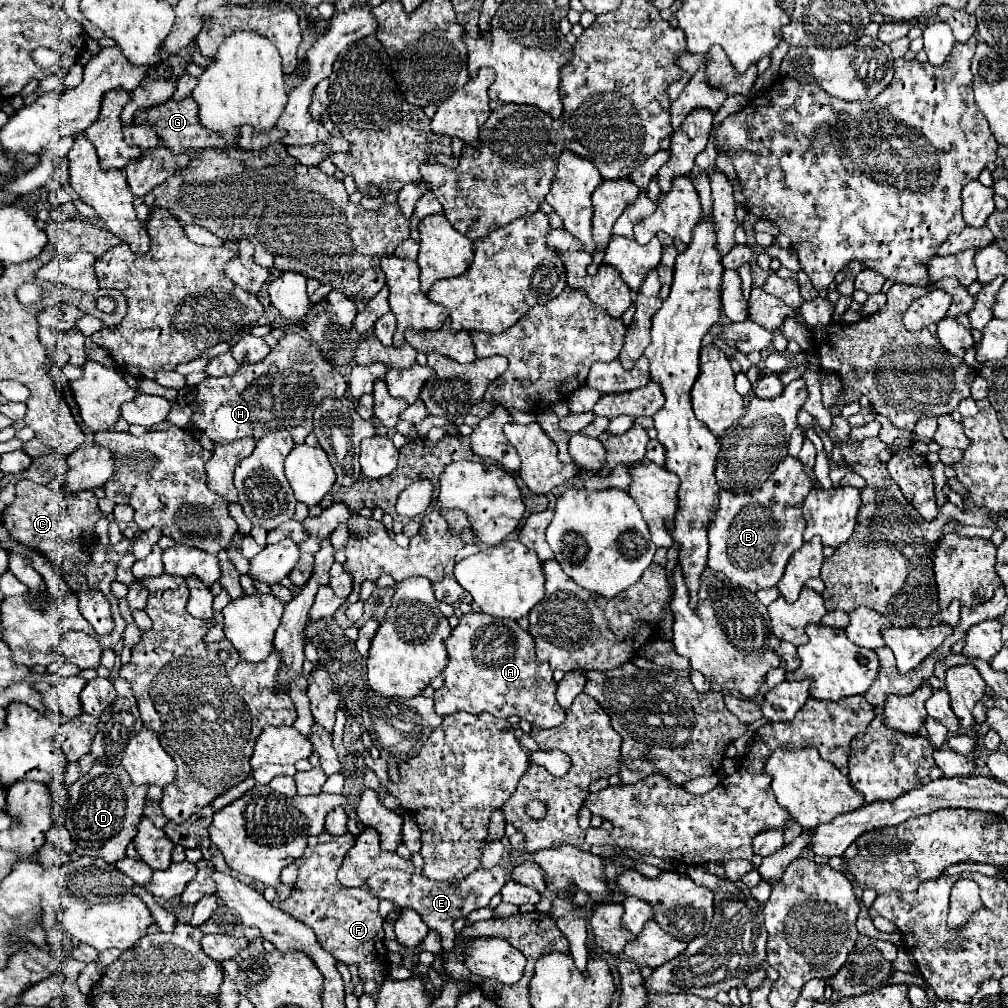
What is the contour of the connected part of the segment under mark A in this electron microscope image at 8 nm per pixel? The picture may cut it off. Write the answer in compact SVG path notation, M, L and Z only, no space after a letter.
M470 611L460 617L460 623L452 629L452 635L444 641L448 651L448 665L442 671L444 687L434 691L434 703L436 713L446 717L456 711L468 711L468 713L482 713L488 711L490 715L498 719L508 719L512 715L536 723L540 729L552 729L560 725L566 717L564 709L556 703L556 681L552 679L552 669L546 663L538 663L534 655L534 639L528 631L524 631L516 621L492 617L488 613L476 613Z

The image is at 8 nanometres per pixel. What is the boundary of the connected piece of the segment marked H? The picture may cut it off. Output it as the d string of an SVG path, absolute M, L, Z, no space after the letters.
M300 333L284 335L268 353L268 357L256 365L244 363L238 373L228 377L208 377L198 385L196 403L200 405L192 417L192 423L204 431L214 443L232 443L246 435L260 439L268 429L290 429L296 443L304 443L304 437L312 433L312 413L316 405L328 397L344 397L348 385L342 373L322 357L312 339L304 339Z

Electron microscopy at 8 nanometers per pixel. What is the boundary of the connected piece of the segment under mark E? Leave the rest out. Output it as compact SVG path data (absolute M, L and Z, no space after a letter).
M496 865L492 869L480 867L456 883L432 881L432 879L424 877L422 873L404 873L400 869L384 869L380 873L374 873L368 879L368 885L370 885L372 893L376 893L376 897L390 899L390 901L394 901L394 905L400 905L404 909L406 907L416 909L422 915L422 919L428 923L428 927L442 935L442 951L450 953L454 949L454 941L456 941L452 923L460 917L466 917L468 913L472 913L478 907L486 907L490 903L490 899L496 893L500 893L506 879L508 879L508 869L504 865Z

